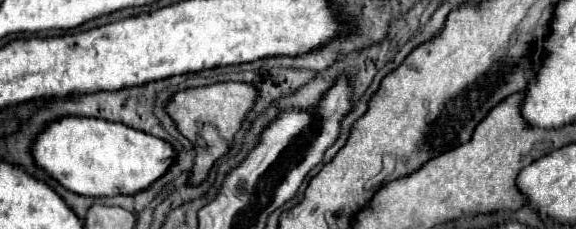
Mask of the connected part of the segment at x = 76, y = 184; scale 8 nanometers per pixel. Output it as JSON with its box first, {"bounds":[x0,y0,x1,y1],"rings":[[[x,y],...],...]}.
{"bounds":[32,117,174,197],"rings":[[[62,117],[46,125],[32,145],[32,157],[40,169],[68,191],[88,197],[132,195],[154,183],[174,163],[174,149],[148,133],[122,123],[90,117]]]}

